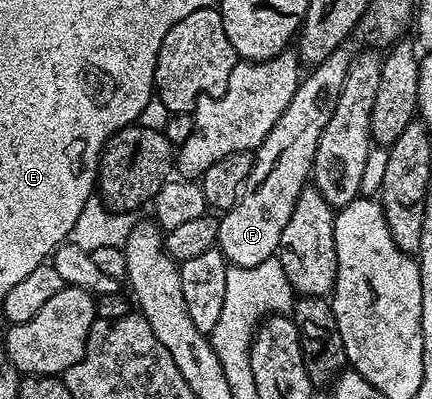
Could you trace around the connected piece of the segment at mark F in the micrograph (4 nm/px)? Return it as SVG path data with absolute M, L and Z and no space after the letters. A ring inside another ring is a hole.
M342 49L331 53L312 68L313 75L302 78L291 105L283 109L283 117L275 121L271 133L257 147L253 168L241 186L237 204L220 216L217 225L217 247L232 266L254 267L276 256L283 229L291 221L291 209L295 209L299 193L310 182L319 137L327 121L331 121L335 101L345 84L351 62L347 52Z

